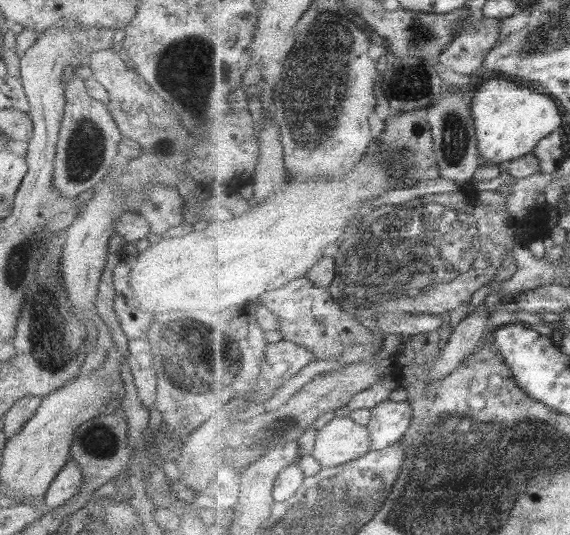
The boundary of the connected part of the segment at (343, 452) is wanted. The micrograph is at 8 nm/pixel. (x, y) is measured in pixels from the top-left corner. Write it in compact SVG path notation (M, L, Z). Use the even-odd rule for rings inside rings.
M336 416L318 432L314 455L325 468L354 462L373 450L370 427L350 416Z

